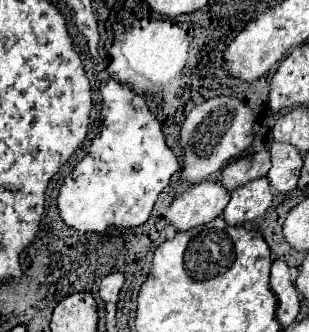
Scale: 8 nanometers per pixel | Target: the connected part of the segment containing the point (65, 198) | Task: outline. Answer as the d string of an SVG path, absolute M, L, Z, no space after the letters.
M106 70L102 71L100 94L102 97L100 138L96 138L92 142L86 158L74 166L72 176L64 178L64 184L60 186L58 198L56 198L62 222L80 234L106 232L108 228L142 226L148 220L148 216L158 200L158 194L168 186L170 178L180 170L178 158L166 144L158 120L148 110L142 96L138 96L134 90L128 90L124 84L114 82Z

